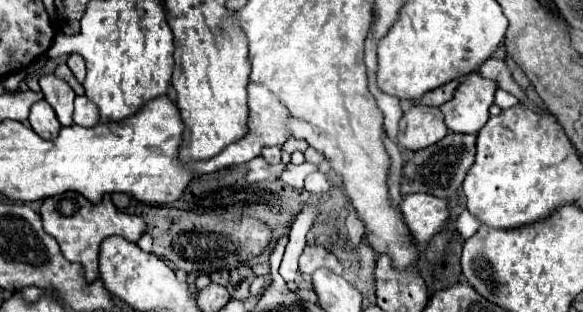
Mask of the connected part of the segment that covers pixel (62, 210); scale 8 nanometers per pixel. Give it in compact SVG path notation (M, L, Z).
M72 191L56 195L56 197L48 197L42 203L40 217L44 221L44 231L58 241L62 255L68 261L76 261L84 267L84 277L88 283L98 279L98 251L100 251L100 243L106 237L124 235L132 243L136 243L142 237L142 233L146 231L144 219L138 215L126 215L126 213L118 211L114 207L110 195L106 195L104 201L100 201L98 205L92 205L88 199L84 199L82 195L72 193Z

